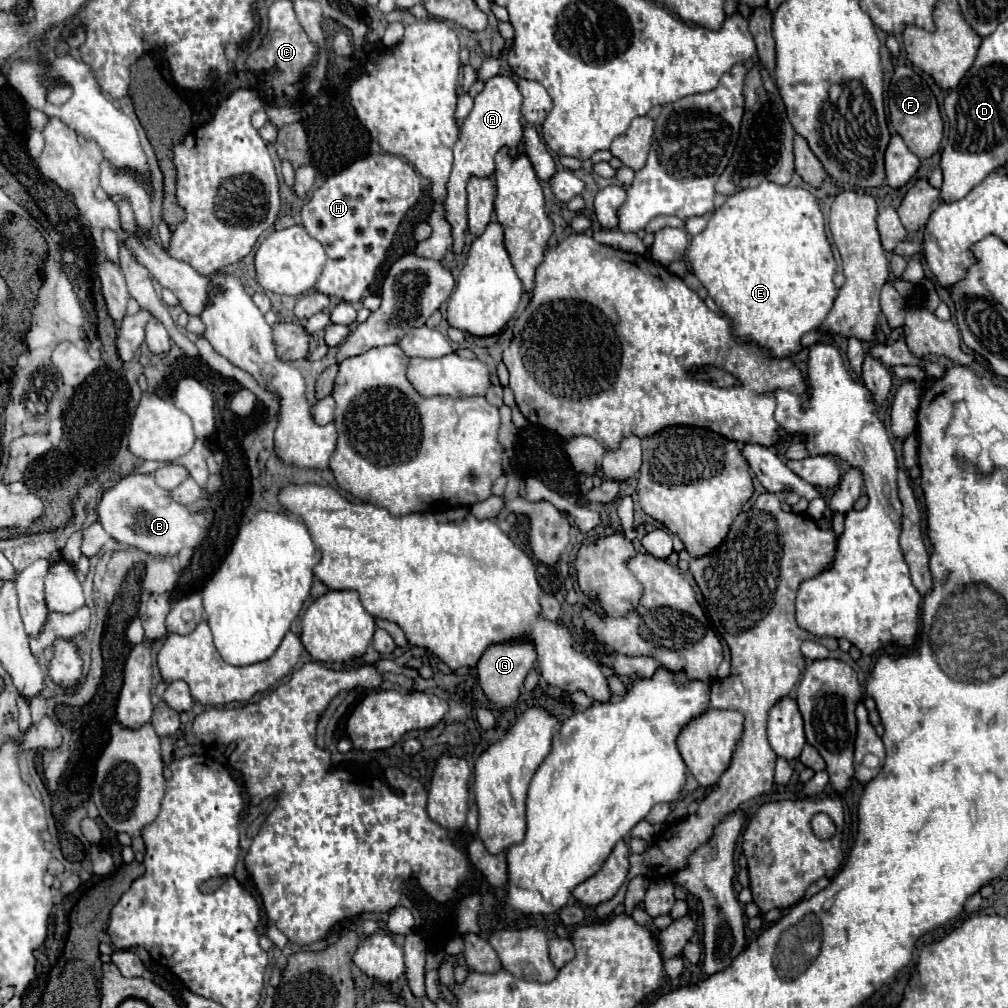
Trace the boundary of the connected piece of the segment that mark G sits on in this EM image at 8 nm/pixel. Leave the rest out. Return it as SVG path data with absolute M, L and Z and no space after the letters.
M512 641L506 645L492 645L486 649L486 653L480 657L476 671L478 671L478 683L490 703L494 703L500 709L508 709L520 695L520 687L528 675L528 671L536 663L536 651L532 643L528 641Z

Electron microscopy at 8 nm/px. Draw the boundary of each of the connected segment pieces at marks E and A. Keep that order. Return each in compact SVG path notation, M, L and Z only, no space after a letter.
M764 181L754 189L728 195L724 205L710 215L706 229L692 237L688 261L714 303L732 319L736 339L752 339L768 347L772 357L788 357L800 351L800 337L822 325L838 293L832 283L836 261L824 233L824 217L816 197L804 187Z
M496 75L484 83L484 89L474 97L474 107L470 115L460 125L460 137L454 145L454 165L448 181L448 195L444 201L446 207L446 219L452 225L452 237L454 245L448 251L448 255L442 259L442 263L448 263L448 267L456 267L460 263L460 251L464 247L464 231L468 227L466 219L466 181L470 175L478 177L490 177L494 173L494 155L500 147L508 145L510 151L516 151L522 139L522 115L520 115L522 95L508 75Z

